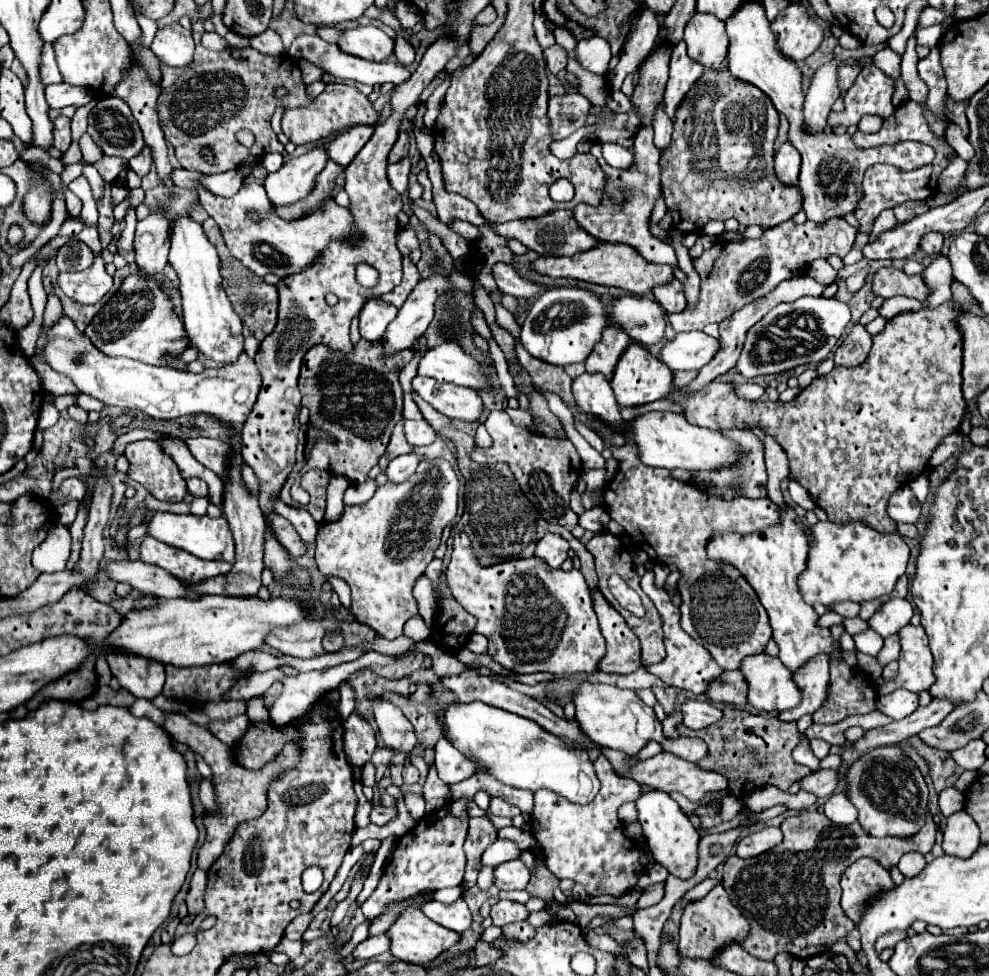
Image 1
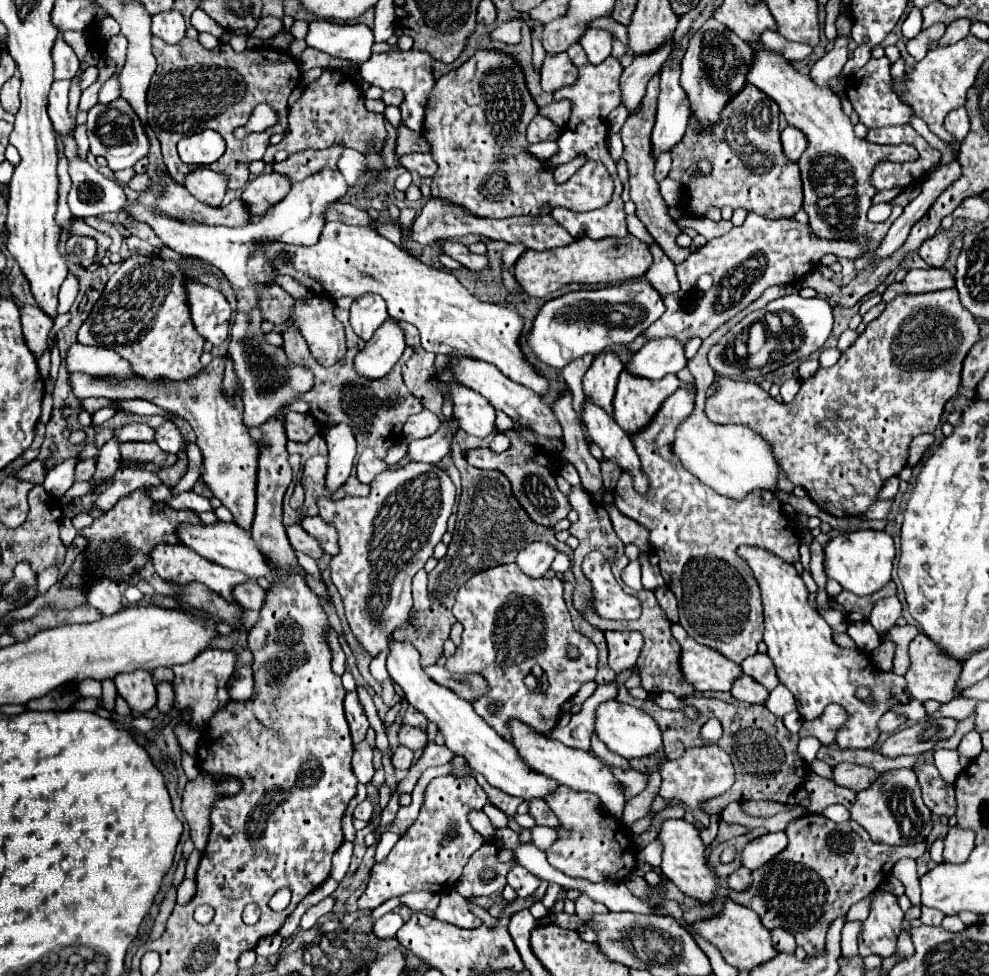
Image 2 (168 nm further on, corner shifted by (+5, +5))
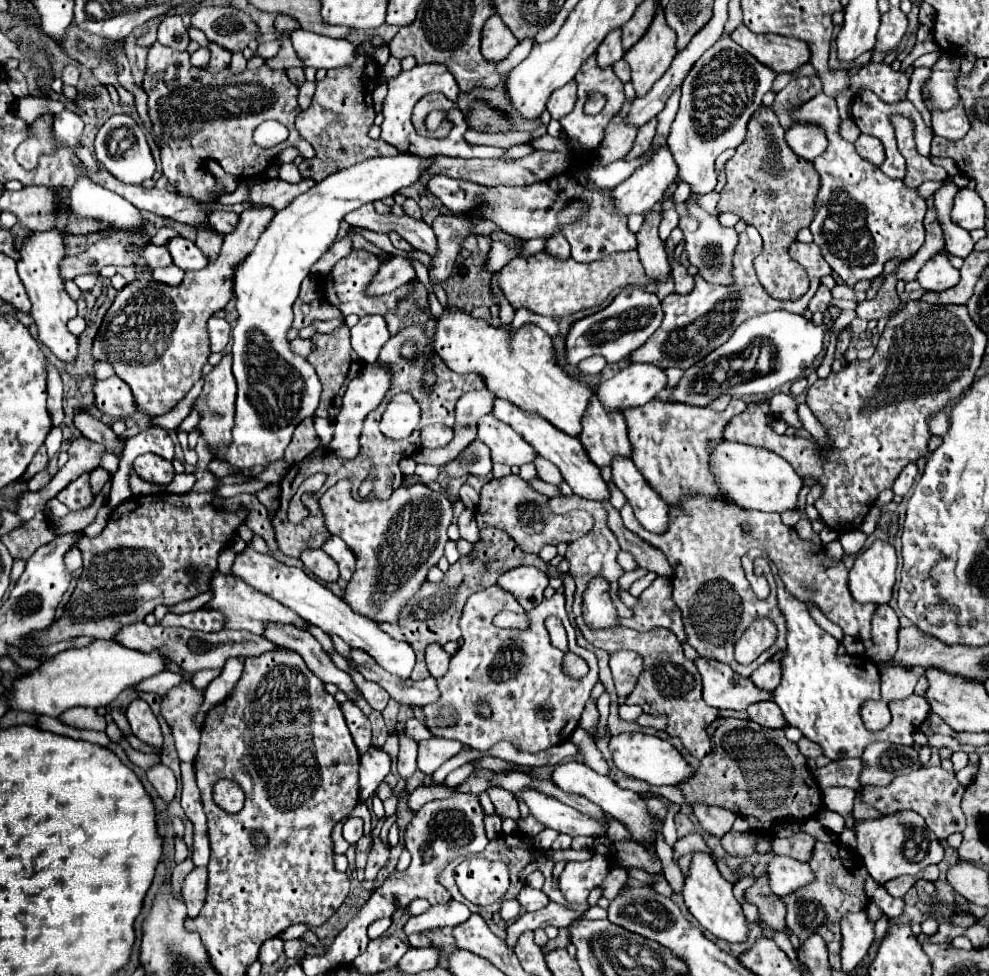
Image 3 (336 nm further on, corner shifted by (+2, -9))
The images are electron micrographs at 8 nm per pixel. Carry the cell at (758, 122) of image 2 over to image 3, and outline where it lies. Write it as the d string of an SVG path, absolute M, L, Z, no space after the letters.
M760 105L756 109L756 115L752 115L752 119L748 121L748 131L744 137L744 143L740 143L736 147L734 157L728 159L726 163L726 187L720 191L720 201L718 201L718 211L726 213L732 211L736 213L742 221L746 221L748 225L754 225L762 239L764 239L764 251L762 255L754 261L756 267L756 275L760 279L760 283L764 285L764 289L776 297L776 299L798 299L800 295L804 295L808 291L808 275L806 271L794 263L790 259L790 255L786 253L788 245L792 241L796 241L796 233L802 227L808 227L812 223L814 217L814 199L816 199L816 191L820 187L818 175L814 171L814 165L800 159L784 141L784 129L778 123L776 113L772 111L772 107L768 105Z

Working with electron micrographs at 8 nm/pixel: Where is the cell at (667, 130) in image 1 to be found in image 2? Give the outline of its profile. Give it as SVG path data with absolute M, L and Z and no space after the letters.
M661 153L661 157L655 163L655 179L663 181L669 175L671 169L671 155L669 153Z

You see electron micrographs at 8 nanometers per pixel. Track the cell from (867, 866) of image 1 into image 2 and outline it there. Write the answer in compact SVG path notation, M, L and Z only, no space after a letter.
M875 891L871 913L863 921L863 933L859 937L859 955L889 957L897 953L897 937L903 931L905 913L897 905L893 893Z

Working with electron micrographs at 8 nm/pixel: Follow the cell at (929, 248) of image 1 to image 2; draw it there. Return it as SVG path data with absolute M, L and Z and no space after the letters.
M963 219L955 221L955 227L949 231L939 231L935 237L925 241L919 249L919 257L929 265L929 267L943 267L943 263L949 259L949 249L951 243L957 235L963 235L967 229L967 223Z

